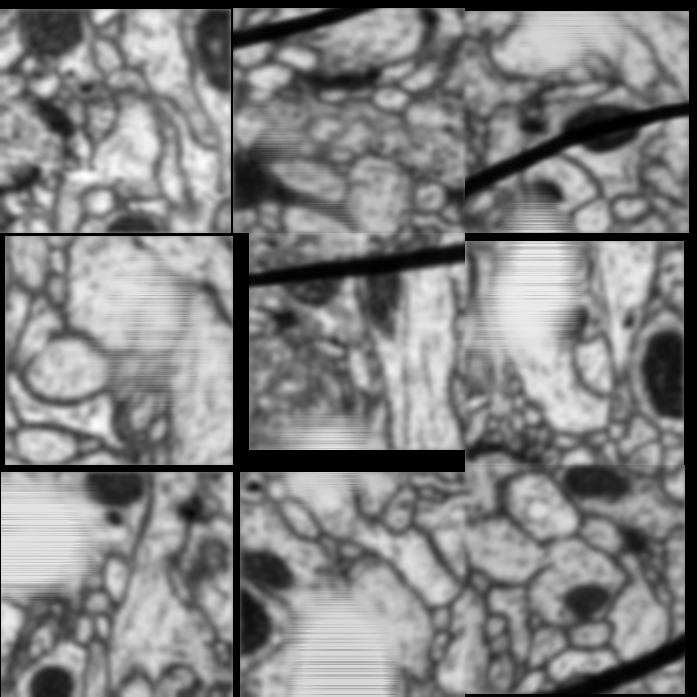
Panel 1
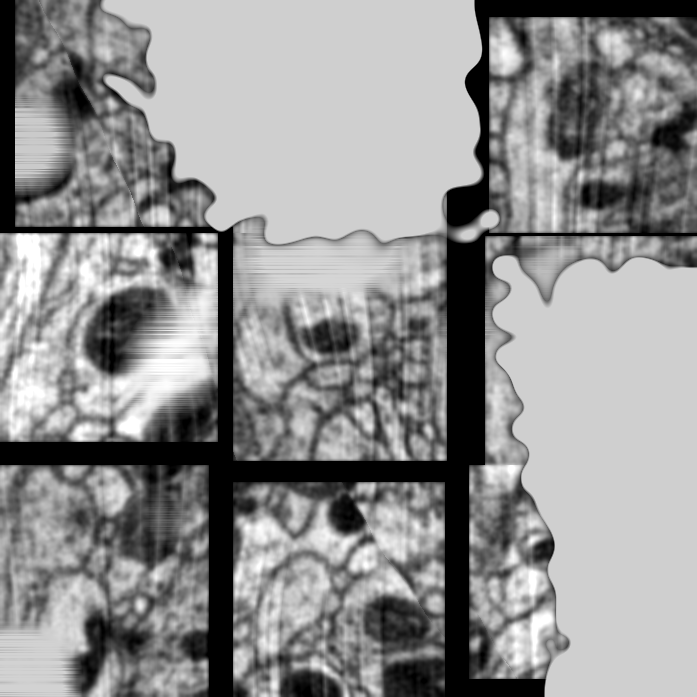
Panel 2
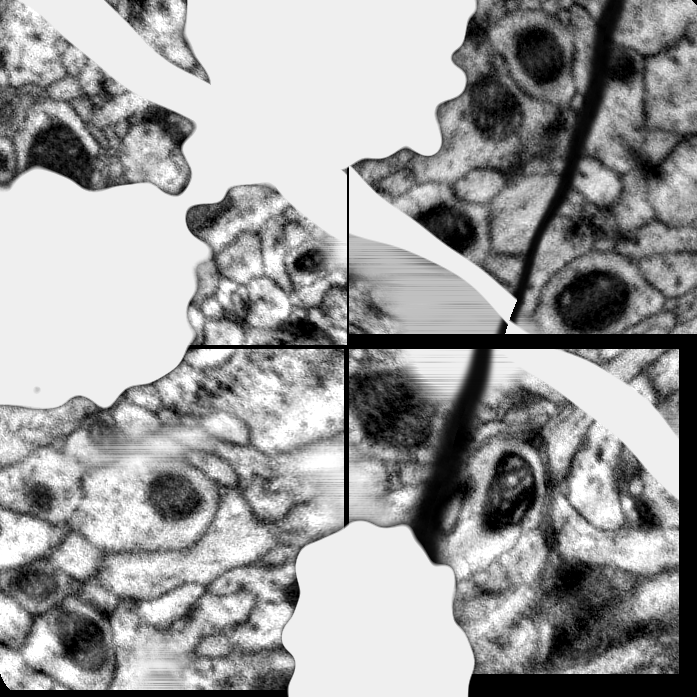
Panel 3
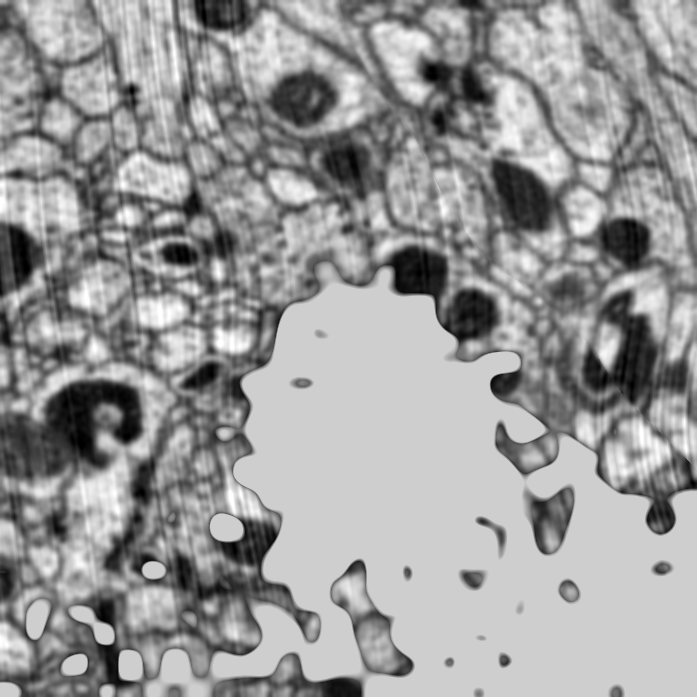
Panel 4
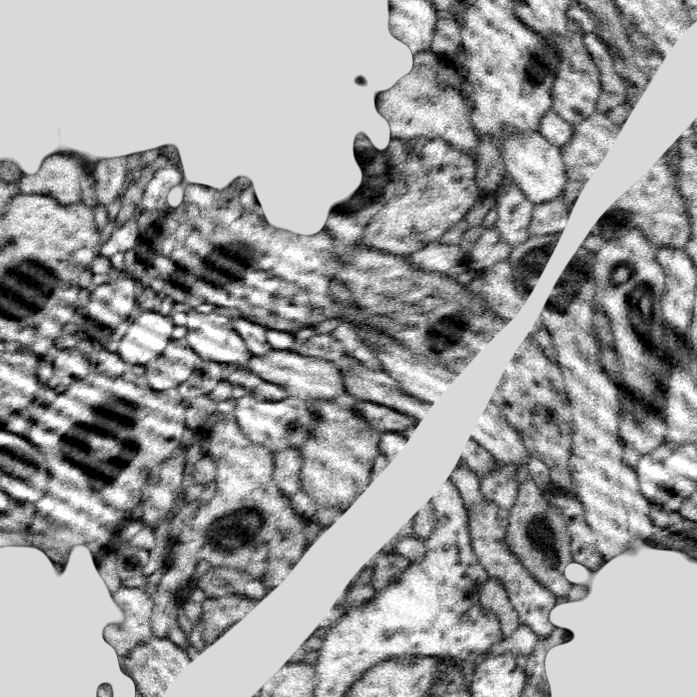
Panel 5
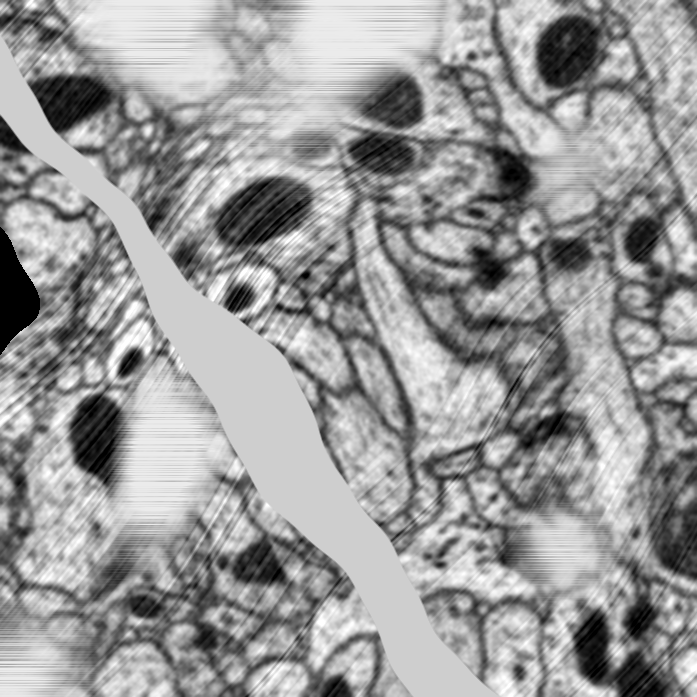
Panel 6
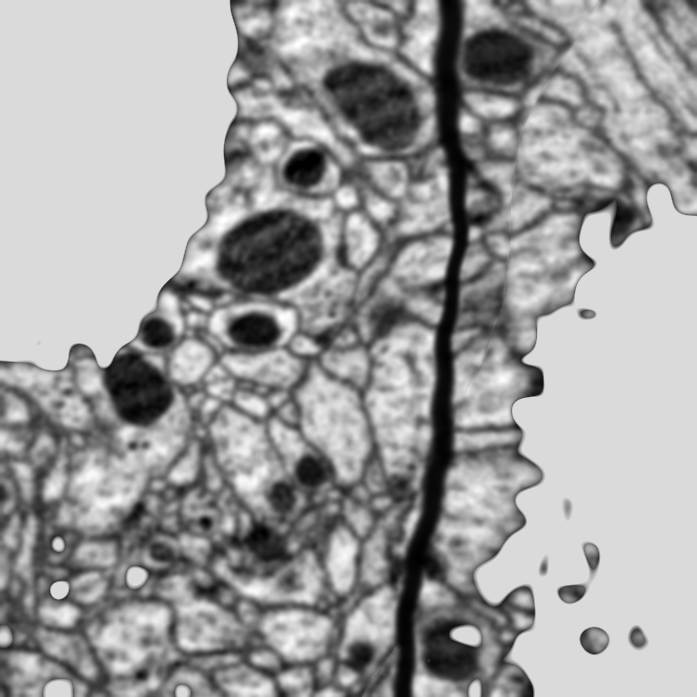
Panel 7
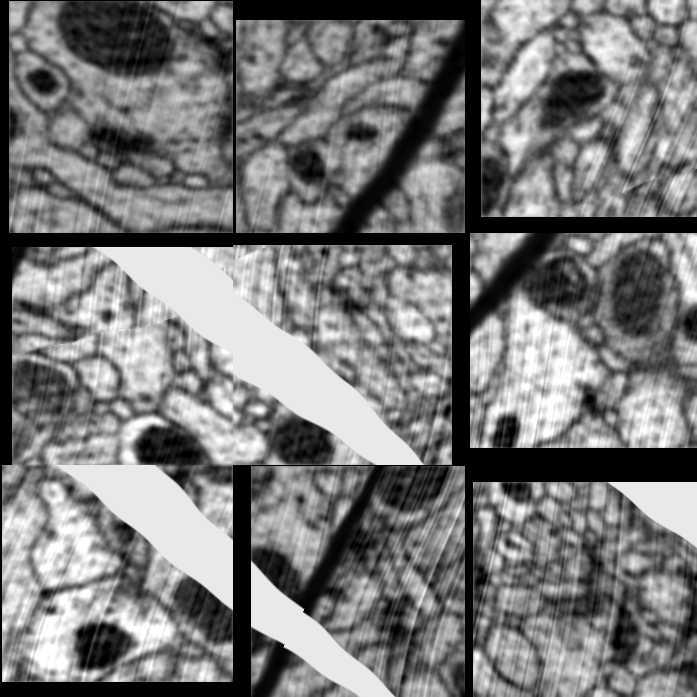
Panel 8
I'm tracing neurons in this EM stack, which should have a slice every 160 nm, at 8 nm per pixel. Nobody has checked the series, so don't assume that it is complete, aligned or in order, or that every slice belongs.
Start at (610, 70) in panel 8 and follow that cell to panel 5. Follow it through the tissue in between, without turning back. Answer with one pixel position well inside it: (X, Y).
(284, 695)

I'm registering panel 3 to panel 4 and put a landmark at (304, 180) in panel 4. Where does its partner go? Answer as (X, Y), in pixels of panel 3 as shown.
(222, 445)

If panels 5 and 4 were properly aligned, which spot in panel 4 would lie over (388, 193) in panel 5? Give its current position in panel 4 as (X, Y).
(388, 180)

